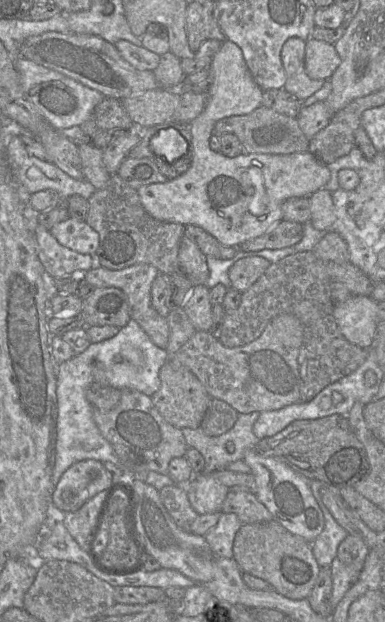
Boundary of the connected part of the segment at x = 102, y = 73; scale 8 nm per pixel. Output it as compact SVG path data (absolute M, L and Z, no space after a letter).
M44 32L27 37L20 46L19 54L98 91L104 97L123 100L160 87L153 71L136 69L120 55L114 44L95 35Z

